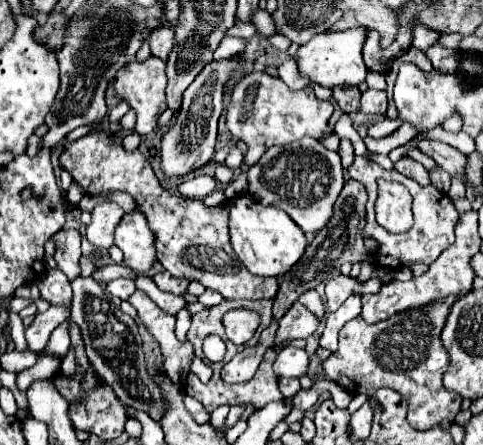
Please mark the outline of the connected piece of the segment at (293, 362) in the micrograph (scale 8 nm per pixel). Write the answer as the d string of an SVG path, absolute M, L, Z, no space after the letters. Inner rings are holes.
M287 346L279 352L273 370L277 376L283 378L301 378L309 372L309 356L303 348L293 348Z

